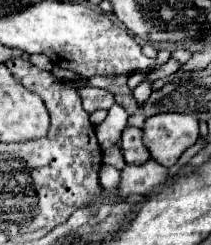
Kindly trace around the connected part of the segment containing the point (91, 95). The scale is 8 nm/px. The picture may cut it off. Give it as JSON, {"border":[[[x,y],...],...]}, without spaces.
{"border":[[[84,86],[84,88],[78,88],[78,94],[82,96],[84,110],[88,110],[88,112],[94,112],[98,108],[110,110],[112,104],[114,104],[114,96],[108,90],[102,90],[102,88]]]}

